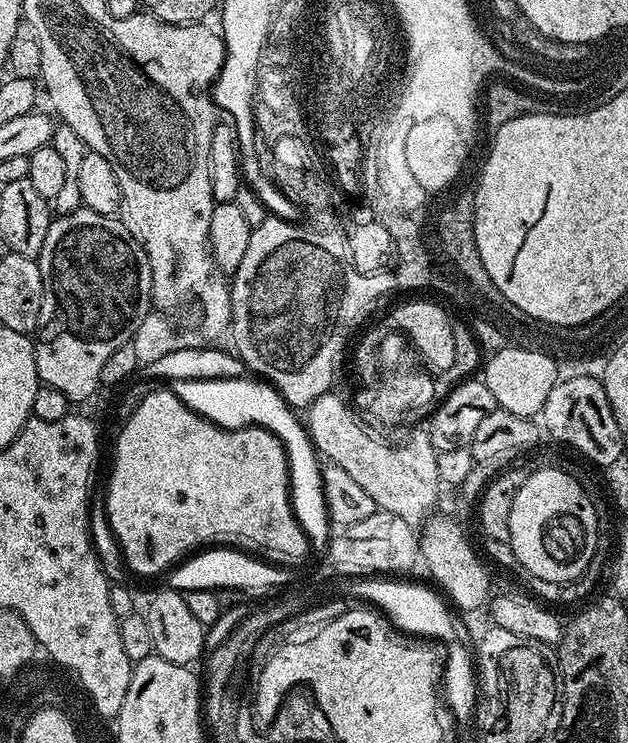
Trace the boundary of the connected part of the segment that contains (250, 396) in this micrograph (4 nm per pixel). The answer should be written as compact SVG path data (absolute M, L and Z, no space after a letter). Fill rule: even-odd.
M243 378L236 380L173 380L170 384L170 390L182 403L190 410L194 410L199 416L205 416L207 420L218 425L220 428L231 429L232 416L236 416L236 424L240 426L255 426L258 428L267 428L272 435L280 439L284 445L284 450L288 454L288 479L290 481L290 499L292 501L292 510L297 517L316 516L316 536L314 532L314 544L320 547L320 550L327 549L330 543L330 521L326 502L322 494L322 478L320 477L321 457L314 447L312 437L308 435L305 425L296 421L297 413L289 405L285 404L280 393L267 382L261 382L256 378Z

